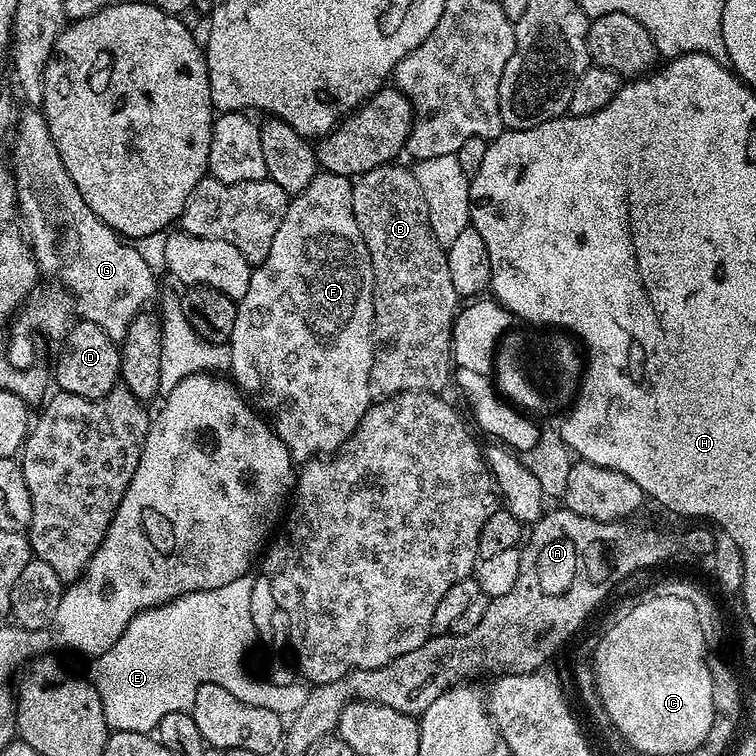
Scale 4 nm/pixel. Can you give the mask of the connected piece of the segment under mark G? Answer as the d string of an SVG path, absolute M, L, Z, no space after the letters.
M28 106L19 113L14 129L16 141L12 144L12 164L10 163L10 171L16 180L16 206L20 223L28 237L28 246L32 250L32 257L36 259L37 266L40 267L41 273L45 277L57 276L59 283L65 292L72 297L74 312L79 319L89 320L98 326L102 326L102 330L106 330L106 334L111 340L123 342L126 338L126 330L130 326L130 322L134 322L134 318L139 316L141 312L149 307L148 303L155 301L158 296L158 283L156 284L156 276L152 273L152 268L148 265L148 260L136 248L131 248L131 243L125 242L110 226L106 226L98 218L98 214L94 214L94 210L90 210L90 206L86 206L86 198L82 198L82 194L78 194L78 186L74 186L74 178L70 178L70 174L66 174L66 166L62 166L62 158L58 154L58 146L54 146L54 138L48 129L48 123L44 117L43 111L37 110L35 107Z

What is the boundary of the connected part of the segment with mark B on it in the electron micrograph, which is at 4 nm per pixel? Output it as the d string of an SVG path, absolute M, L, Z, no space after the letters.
M400 162L378 166L366 174L355 177L352 185L352 201L354 202L354 214L359 219L362 238L366 242L366 250L370 254L374 270L374 322L372 323L372 369L370 370L372 395L376 398L387 398L403 392L443 393L445 391L443 388L447 386L448 382L450 384L450 377L454 372L452 326L458 311L458 297L454 290L454 282L450 279L447 251L436 241L430 230L430 218L426 210L426 202L422 198L422 190L416 181L416 173L411 167L403 168Z

